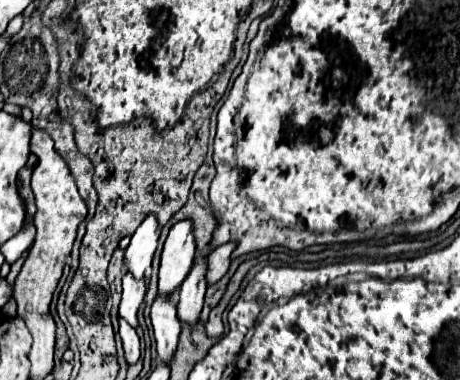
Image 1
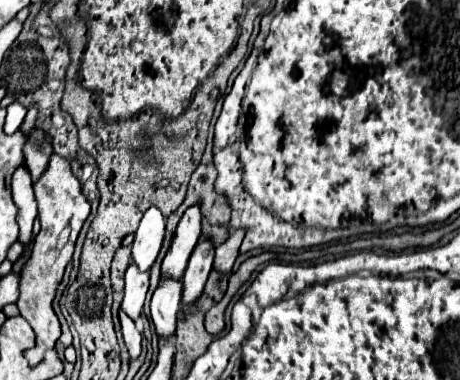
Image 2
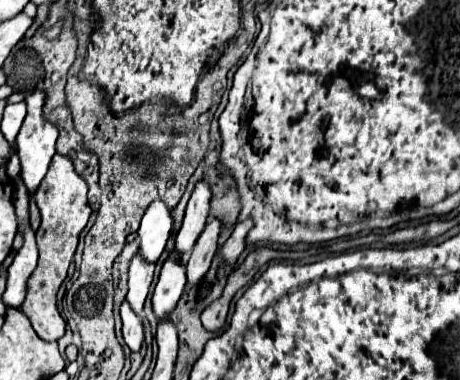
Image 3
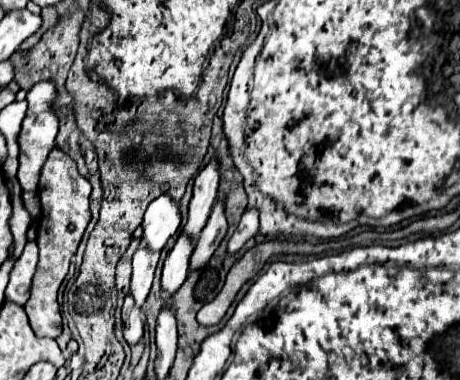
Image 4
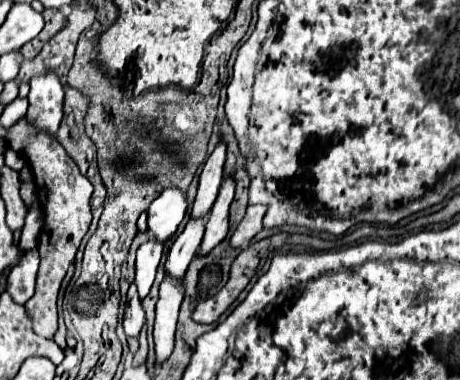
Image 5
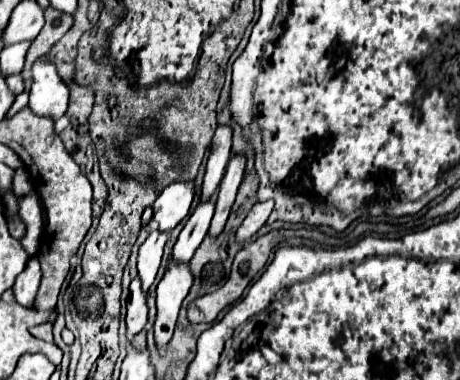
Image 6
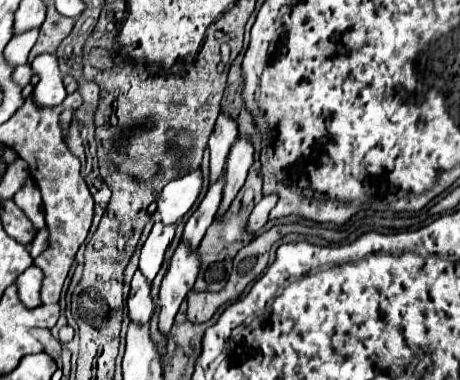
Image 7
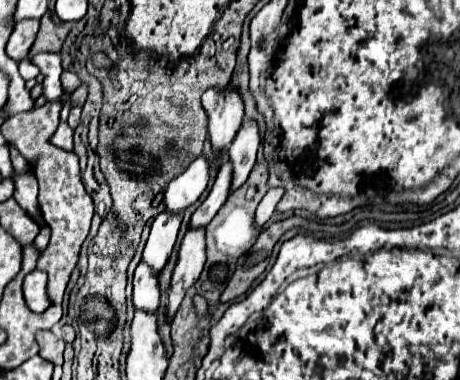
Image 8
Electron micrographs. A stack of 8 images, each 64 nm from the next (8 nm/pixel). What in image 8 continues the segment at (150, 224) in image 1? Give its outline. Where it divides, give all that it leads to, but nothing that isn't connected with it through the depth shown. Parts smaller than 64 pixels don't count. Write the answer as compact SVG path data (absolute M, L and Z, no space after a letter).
M204 156L196 158L180 176L176 176L164 190L164 210L184 212L192 206L208 184L208 162Z

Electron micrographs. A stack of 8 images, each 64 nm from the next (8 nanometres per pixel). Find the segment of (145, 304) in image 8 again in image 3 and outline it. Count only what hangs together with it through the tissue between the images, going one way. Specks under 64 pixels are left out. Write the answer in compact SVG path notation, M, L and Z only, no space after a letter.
M126 302L120 306L120 316L122 316L122 336L124 336L124 342L128 344L128 348L132 352L140 352L140 346L142 346L142 340L144 340L142 320L130 310L130 306Z

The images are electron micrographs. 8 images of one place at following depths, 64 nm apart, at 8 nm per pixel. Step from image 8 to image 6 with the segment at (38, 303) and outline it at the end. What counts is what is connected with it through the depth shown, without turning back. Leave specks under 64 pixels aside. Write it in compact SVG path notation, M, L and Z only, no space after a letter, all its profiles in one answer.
M32 256L28 260L24 272L20 272L20 276L16 278L16 282L12 286L16 302L22 306L32 306L38 284L40 284L40 262L36 260L36 256Z

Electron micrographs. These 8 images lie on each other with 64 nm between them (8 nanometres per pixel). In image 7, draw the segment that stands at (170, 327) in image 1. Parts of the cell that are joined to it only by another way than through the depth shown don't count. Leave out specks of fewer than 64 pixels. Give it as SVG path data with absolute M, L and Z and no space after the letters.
M224 176L216 184L212 184L212 188L208 188L206 196L202 198L202 202L198 204L194 214L188 218L188 222L184 226L184 234L182 234L184 244L192 244L192 248L200 246L200 240L204 238L204 232L212 224L218 204L222 200L222 186L224 186Z

